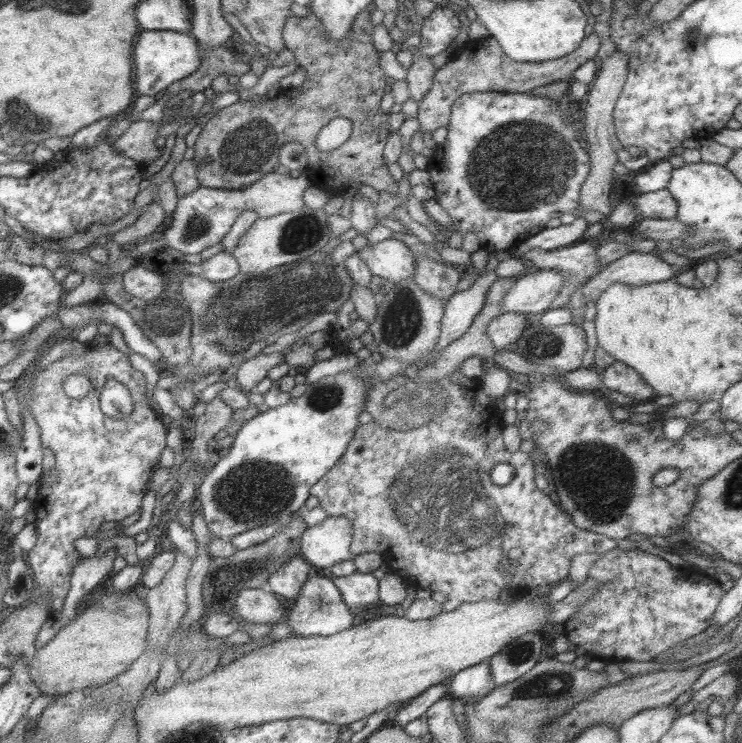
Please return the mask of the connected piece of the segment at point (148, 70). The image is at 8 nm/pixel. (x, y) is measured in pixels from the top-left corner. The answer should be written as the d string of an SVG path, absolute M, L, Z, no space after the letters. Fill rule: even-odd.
M143 31L133 48L135 63L135 91L137 94L158 97L172 82L189 76L196 71L199 60L199 48L196 41L187 33L173 31Z

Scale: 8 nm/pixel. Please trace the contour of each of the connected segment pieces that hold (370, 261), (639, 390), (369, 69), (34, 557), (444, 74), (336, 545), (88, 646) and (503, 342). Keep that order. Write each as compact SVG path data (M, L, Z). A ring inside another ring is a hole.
M393 237L370 247L365 245L358 250L357 256L363 260L373 275L385 278L392 283L412 279L416 269L413 252Z
M615 361L600 370L605 388L636 398L636 403L652 400L654 390L625 363Z
M370 9L359 12L357 16L354 17L353 24L351 24L351 28L347 31L347 36L343 38L343 40L337 40L337 42L329 42L329 40L325 40L325 34L323 34L321 28L321 22L317 20L317 16L313 16L311 12L307 13L305 18L301 18L301 16L293 16L290 15L287 20L286 24L282 30L283 41L285 44L285 49L291 51L295 56L294 65L297 65L303 70L305 70L305 78L300 86L294 87L293 90L287 90L287 94L281 94L281 96L275 96L272 99L266 99L265 101L261 101L259 104L251 104L249 100L239 100L230 104L226 108L221 108L219 112L216 112L215 115L205 124L202 125L202 129L194 142L194 156L192 160L194 160L196 164L196 179L201 186L207 188L218 188L218 189L233 189L239 190L256 180L259 180L264 174L271 172L273 168L275 168L278 164L278 152L279 147L282 144L288 142L300 142L301 146L304 148L304 152L307 156L307 163L311 166L311 170L315 170L315 172L309 172L309 180L311 180L310 185L315 186L316 188L320 189L321 186L325 186L325 188L341 188L341 190L347 189L348 185L352 182L360 182L360 184L366 184L367 186L371 186L373 190L378 192L388 192L392 194L392 192L396 192L397 190L397 182L389 175L387 172L387 164L384 161L382 155L382 149L384 148L384 144L386 143L386 138L390 134L389 131L389 124L388 122L388 114L381 112L379 109L379 100L381 100L381 96L384 94L386 89L388 88L389 81L385 73L382 72L380 66L377 64L379 61L380 54L379 52L373 47L372 44L372 28L371 23L369 23L369 14ZM342 117L347 118L349 122L351 122L351 132L349 138L332 150L331 152L319 152L316 150L314 145L314 140L318 130L321 129L327 122L331 121L333 118Z
M89 342L86 345L87 350L79 357L63 356L45 365L34 377L33 388L30 390L29 410L39 427L42 448L49 448L53 454L54 466L39 482L37 497L33 501L37 541L30 551L24 553L24 559L35 582L33 602L45 602L53 612L63 608L72 568L81 556L73 548L74 540L93 537L103 522L118 524L139 510L144 496L143 488L149 484L153 469L158 465L159 455L165 448L166 426L161 422L159 414L147 404L143 374L131 366L127 354L116 350L109 342L99 347ZM74 372L85 375L90 382L85 396L78 399L69 398L62 390L64 378ZM108 378L120 382L130 392L134 407L127 421L114 421L100 412L99 395Z
M591 33L584 37L579 47L561 58L543 62L519 62L510 60L502 52L499 44L492 38L470 38L459 52L458 58L445 62L434 70L432 87L421 97L414 109L417 112L418 131L431 135L438 128L446 128L449 123L451 103L462 94L469 92L510 92L529 93L534 88L560 80L571 80L572 72L585 61L596 59L600 39Z
M326 516L319 525L308 527L299 537L300 556L318 570L327 572L335 563L353 557L349 547L353 529L343 517Z
M134 592L101 594L97 602L89 601L45 646L36 649L30 660L31 680L45 695L97 688L113 680L146 649L148 618L145 602Z
M503 311L487 325L487 336L496 350L507 349L517 342L528 323L530 314Z

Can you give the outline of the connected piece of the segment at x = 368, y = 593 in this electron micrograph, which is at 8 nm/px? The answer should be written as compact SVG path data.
M354 572L349 576L331 577L347 607L371 606L378 603L378 580L369 573Z

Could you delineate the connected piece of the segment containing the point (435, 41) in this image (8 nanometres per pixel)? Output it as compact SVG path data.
M437 5L431 14L424 18L422 29L417 33L421 37L417 50L423 56L429 57L445 51L459 34L460 25L458 14L449 7Z

